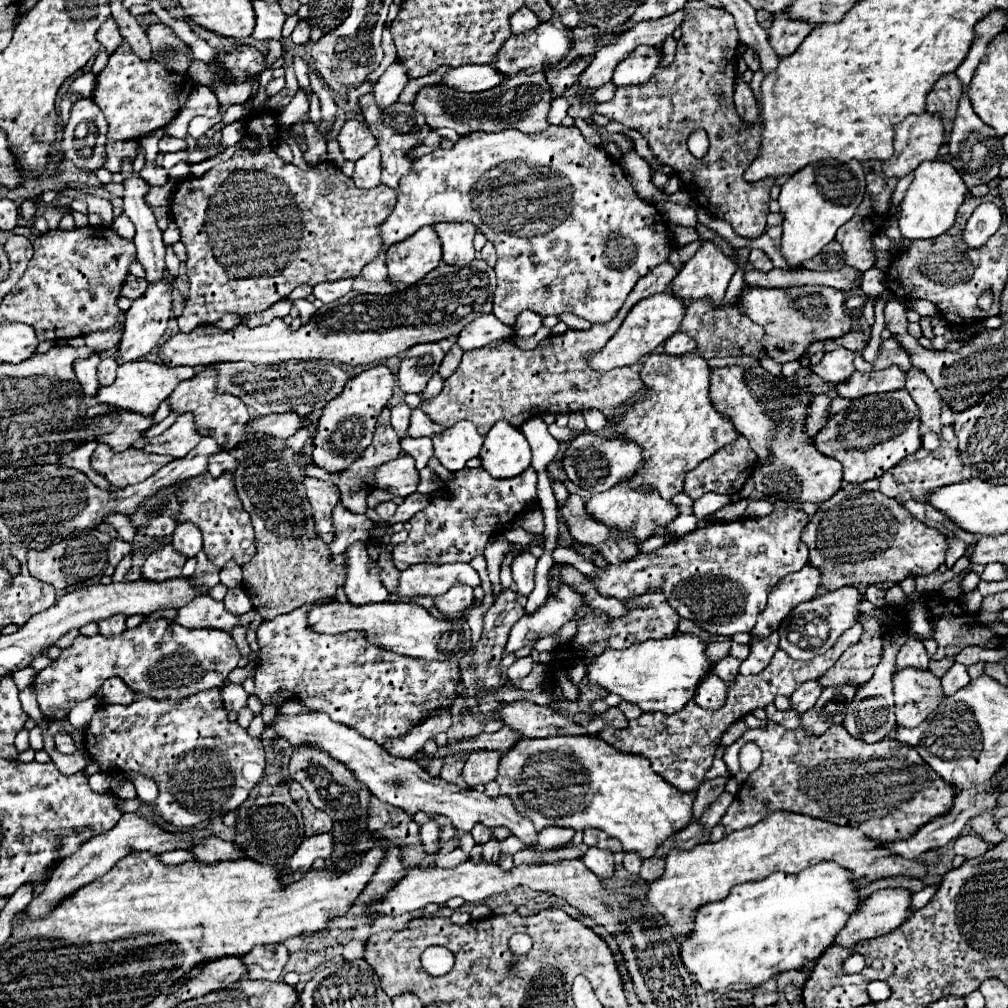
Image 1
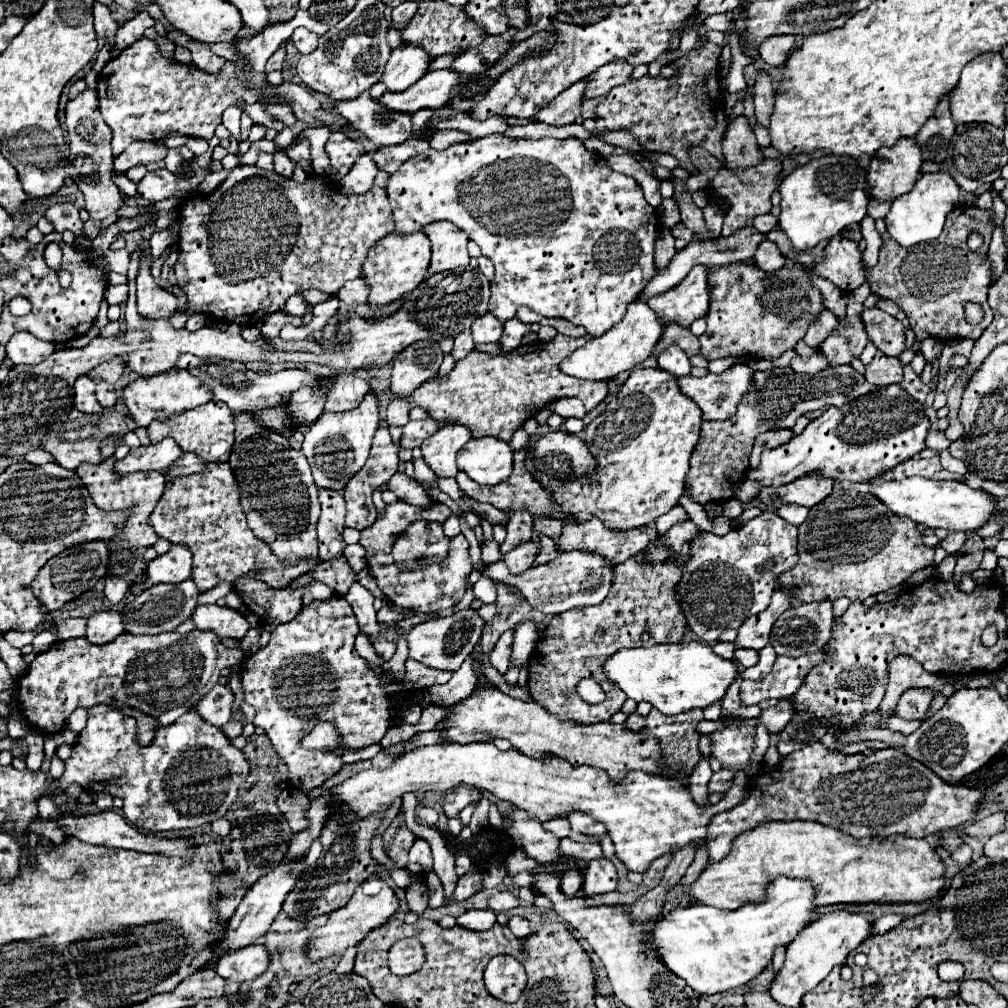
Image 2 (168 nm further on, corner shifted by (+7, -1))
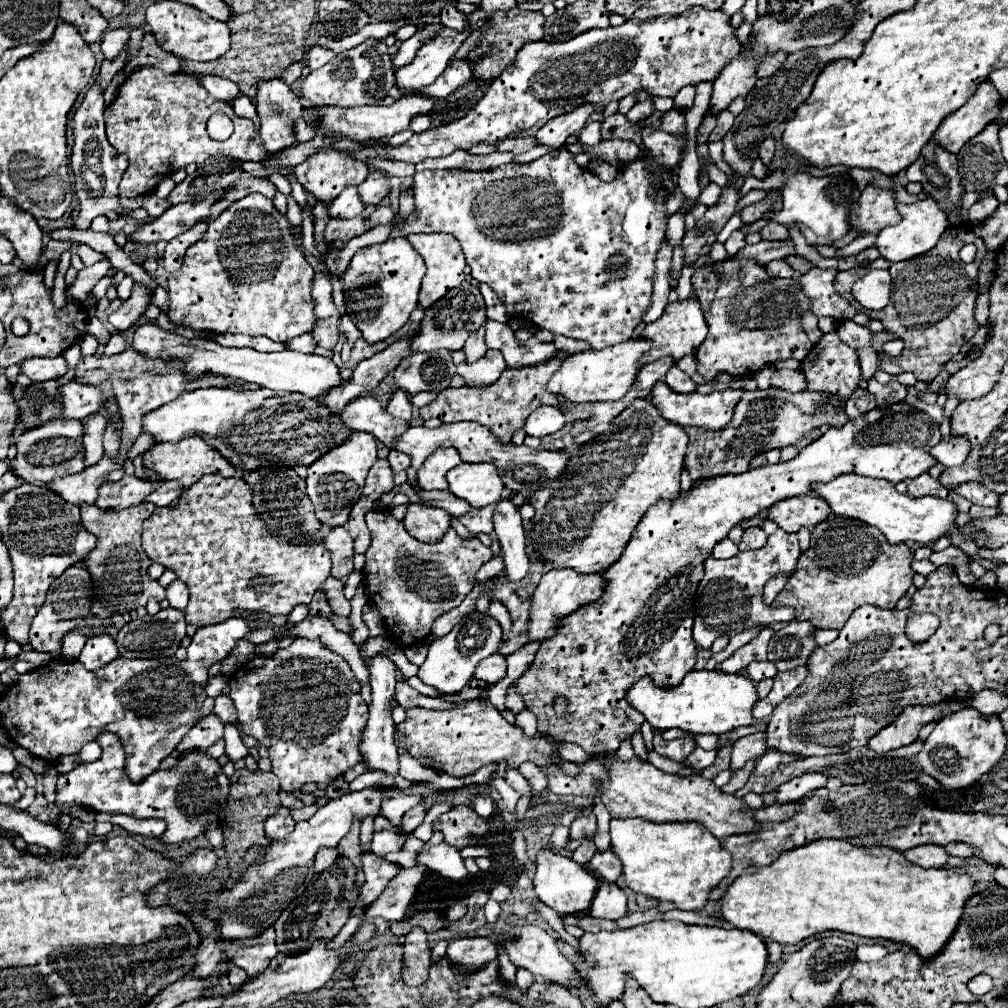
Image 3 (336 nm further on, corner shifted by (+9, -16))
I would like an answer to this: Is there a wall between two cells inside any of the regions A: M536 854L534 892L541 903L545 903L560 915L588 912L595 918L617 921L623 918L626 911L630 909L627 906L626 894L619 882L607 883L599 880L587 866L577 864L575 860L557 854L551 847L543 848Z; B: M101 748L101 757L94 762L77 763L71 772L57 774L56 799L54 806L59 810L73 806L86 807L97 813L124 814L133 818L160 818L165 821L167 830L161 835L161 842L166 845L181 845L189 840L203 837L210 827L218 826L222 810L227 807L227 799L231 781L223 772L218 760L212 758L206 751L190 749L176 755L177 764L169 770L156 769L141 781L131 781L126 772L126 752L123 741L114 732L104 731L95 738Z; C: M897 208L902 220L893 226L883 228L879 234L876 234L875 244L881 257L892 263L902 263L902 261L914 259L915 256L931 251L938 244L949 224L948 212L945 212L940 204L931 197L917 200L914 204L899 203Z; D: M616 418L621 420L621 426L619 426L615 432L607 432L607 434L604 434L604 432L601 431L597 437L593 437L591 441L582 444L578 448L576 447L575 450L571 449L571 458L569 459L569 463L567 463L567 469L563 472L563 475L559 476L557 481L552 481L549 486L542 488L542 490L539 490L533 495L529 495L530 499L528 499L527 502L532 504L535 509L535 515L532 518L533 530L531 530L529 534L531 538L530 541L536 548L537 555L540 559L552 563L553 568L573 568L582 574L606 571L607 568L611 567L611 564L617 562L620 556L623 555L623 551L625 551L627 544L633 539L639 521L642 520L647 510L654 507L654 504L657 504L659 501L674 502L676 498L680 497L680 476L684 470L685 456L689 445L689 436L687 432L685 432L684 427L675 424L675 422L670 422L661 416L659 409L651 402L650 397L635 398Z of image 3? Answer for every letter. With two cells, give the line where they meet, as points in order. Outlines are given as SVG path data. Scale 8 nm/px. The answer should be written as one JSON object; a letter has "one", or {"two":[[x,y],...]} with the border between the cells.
{"A":{"two":[[601,881],[594,891],[587,911]]},"B":"one","C":"one","D":"one"}

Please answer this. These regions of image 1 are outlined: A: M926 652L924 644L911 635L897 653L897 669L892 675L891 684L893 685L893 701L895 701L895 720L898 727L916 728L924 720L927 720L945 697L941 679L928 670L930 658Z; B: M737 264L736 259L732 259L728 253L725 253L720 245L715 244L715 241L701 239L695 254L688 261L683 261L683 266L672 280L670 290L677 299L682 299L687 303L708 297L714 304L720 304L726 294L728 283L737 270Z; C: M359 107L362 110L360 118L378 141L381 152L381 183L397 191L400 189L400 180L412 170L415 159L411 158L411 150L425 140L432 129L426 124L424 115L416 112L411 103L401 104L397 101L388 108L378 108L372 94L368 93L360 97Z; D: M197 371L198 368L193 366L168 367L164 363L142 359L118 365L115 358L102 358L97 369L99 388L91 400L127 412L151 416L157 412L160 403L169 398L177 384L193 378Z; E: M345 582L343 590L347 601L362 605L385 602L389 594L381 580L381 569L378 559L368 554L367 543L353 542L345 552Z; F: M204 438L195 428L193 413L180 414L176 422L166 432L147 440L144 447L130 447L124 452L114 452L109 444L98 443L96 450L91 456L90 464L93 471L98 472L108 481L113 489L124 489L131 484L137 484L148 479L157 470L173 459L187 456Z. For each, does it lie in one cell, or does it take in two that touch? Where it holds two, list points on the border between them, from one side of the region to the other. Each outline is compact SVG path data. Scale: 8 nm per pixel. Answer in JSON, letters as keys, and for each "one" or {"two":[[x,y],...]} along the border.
{"A":{"two":[[897,669],[907,666],[927,669]]},"B":"one","C":"one","D":{"two":[[119,365],[113,380],[109,384],[99,385]]},"E":"one","F":{"two":[[143,447],[145,451],[167,454],[172,459]]}}

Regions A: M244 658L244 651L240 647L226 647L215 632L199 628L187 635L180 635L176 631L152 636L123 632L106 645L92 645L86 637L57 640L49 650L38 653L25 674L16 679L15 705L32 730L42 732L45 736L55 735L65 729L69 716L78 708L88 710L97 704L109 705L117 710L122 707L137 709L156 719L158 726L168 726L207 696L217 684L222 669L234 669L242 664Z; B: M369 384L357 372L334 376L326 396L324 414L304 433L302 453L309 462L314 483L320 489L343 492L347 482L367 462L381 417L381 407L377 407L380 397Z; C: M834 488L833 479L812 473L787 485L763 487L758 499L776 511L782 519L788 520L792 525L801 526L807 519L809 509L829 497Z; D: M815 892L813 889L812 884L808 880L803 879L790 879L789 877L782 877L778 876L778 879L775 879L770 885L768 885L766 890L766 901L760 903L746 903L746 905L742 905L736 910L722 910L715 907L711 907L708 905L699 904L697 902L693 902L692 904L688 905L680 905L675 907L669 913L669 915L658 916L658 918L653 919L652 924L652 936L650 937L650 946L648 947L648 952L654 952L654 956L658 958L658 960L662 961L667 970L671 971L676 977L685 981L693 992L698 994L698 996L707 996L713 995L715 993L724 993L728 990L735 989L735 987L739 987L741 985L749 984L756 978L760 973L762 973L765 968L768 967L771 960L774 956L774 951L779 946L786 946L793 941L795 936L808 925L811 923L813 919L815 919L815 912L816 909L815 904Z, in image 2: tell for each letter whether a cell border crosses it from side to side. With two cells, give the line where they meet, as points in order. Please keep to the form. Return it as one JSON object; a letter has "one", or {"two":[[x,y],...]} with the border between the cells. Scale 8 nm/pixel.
{"A":"one","B":{"two":[[372,391],[352,409],[324,412]]},"C":{"two":[[808,509],[802,505],[787,503],[774,510]]},"D":"one"}

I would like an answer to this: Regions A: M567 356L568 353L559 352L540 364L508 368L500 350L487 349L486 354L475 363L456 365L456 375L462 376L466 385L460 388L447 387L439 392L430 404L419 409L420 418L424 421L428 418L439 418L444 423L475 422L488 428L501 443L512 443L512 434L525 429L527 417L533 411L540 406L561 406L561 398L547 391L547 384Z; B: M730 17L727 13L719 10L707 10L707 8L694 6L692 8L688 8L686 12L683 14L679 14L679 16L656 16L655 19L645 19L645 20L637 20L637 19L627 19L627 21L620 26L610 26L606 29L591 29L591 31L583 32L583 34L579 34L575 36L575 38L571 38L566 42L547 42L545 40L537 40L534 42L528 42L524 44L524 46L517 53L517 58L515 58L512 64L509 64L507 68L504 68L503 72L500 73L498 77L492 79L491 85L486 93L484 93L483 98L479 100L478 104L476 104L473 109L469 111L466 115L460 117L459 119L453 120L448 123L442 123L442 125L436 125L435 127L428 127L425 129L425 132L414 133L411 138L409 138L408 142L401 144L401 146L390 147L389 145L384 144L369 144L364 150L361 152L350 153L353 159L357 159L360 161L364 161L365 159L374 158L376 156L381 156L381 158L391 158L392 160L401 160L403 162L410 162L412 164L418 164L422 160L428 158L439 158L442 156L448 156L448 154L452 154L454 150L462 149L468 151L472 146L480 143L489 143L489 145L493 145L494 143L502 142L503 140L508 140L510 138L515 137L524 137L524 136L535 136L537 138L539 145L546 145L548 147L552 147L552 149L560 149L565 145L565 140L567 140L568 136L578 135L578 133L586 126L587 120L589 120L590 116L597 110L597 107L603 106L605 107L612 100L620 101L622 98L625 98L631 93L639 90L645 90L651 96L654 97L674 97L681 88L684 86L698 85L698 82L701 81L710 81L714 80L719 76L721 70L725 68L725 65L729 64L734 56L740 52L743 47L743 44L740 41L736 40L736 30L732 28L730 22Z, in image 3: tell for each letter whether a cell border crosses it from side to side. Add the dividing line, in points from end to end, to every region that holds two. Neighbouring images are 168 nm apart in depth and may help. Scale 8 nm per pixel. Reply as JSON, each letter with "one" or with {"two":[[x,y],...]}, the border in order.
{"A":{"two":[[508,369],[505,369],[495,381],[487,385],[466,385]]},"B":{"two":[[596,107],[589,101],[581,103],[568,112],[551,117],[533,134]]}}

